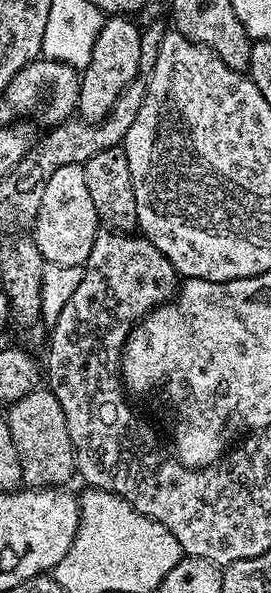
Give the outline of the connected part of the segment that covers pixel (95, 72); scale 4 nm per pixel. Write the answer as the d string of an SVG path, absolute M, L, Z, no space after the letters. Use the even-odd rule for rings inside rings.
M128 16L105 17L104 26L98 32L90 62L80 74L80 105L78 114L90 123L100 123L115 108L115 102L125 88L136 77L138 60L141 55L141 27L132 23Z

